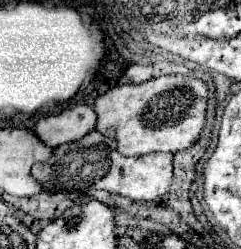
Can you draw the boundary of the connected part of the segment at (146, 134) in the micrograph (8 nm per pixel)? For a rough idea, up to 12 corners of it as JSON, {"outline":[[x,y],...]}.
{"outline":[[194,75],[116,85],[96,131],[122,155],[178,153],[204,129]]}

